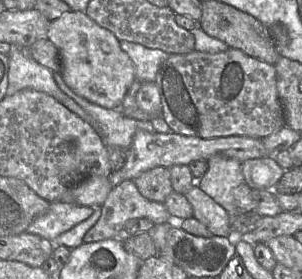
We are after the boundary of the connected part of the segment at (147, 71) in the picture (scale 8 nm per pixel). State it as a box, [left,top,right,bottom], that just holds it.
[120,41,170,82]

